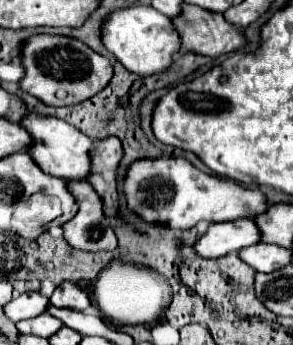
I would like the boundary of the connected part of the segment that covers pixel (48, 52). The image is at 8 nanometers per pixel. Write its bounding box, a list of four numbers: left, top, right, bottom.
[20,34,112,106]

